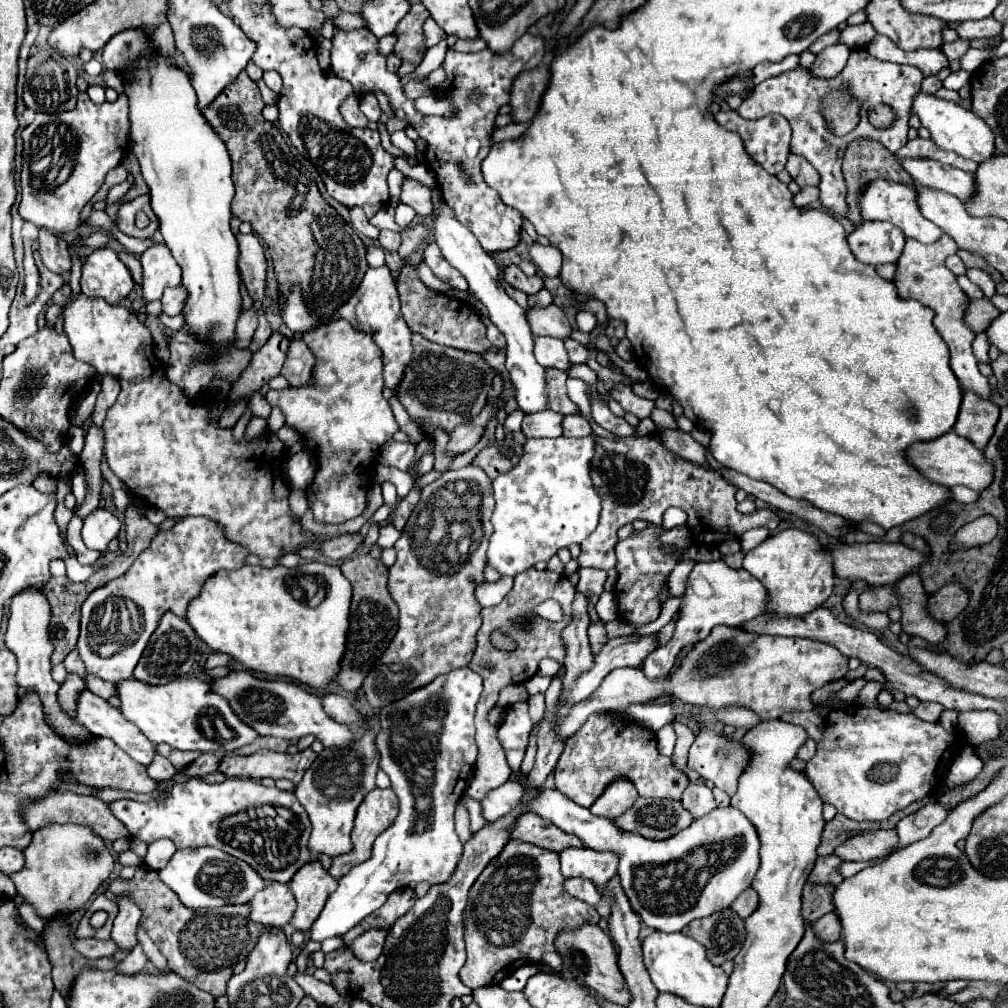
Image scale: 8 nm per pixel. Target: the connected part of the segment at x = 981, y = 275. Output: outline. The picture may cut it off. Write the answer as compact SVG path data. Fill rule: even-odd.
M968 270L968 274L966 274L982 292L984 292L984 298L992 298L994 294L996 294L996 284L990 280L990 276L986 276L986 272L982 272L982 270Z

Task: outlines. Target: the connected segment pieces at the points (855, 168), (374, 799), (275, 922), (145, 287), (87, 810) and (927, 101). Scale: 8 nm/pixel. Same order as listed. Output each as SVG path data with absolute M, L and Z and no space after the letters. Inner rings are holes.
M860 138L860 140L854 140L846 146L846 152L844 152L844 158L842 158L842 174L844 174L844 180L846 180L846 188L848 188L848 196L846 196L846 202L850 204L850 216L848 220L854 222L854 224L862 224L864 218L860 216L860 190L870 184L872 180L892 180L892 182L902 182L902 184L914 184L914 180L910 178L910 174L894 160L892 152L888 152L880 142L876 140L870 140L870 138Z
M374 788L372 792L368 792L354 820L354 830L352 830L354 850L350 854L336 856L332 860L330 874L338 880L346 872L350 872L356 864L368 860L372 854L374 840L394 822L396 816L398 816L398 798L394 796L392 788L386 790Z
M268 882L262 892L250 900L250 918L262 926L284 928L296 910L296 900L288 884Z
M158 242L142 254L142 298L146 302L160 300L164 288L180 286L178 262L170 256L170 250Z
M52 792L50 796L36 800L36 802L26 802L22 806L22 818L24 822L30 826L30 830L38 830L50 824L66 824L66 822L74 822L74 824L86 824L90 826L96 834L100 834L104 840L118 840L118 838L128 838L130 834L126 832L126 826L122 822L116 820L114 814L110 814L108 804L104 804L102 800L94 798L94 796L78 796L74 792Z
M916 94L912 110L918 114L922 126L930 130L930 140L938 148L956 152L958 156L974 160L976 164L982 164L982 162L986 162L988 158L992 158L996 154L996 150L994 150L994 134L988 128L988 124L980 116L976 116L974 112L958 106L956 102L940 100L936 96Z

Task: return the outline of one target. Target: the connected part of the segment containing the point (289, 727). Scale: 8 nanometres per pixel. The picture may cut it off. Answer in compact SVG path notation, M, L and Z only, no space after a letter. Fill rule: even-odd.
M232 672L226 678L218 678L212 682L216 694L224 696L234 714L254 728L262 736L276 736L284 740L300 740L302 736L312 734L322 742L324 748L342 748L354 742L354 736L346 724L334 722L322 708L318 696L306 692L300 684L288 680L260 680L250 672Z

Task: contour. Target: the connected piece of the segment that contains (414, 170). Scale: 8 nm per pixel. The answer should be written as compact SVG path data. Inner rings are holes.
M398 156L394 162L396 162L394 168L400 170L404 176L410 176L410 178L414 178L414 180L426 184L426 186L432 186L432 184L434 184L434 174L432 174L432 170L430 170L428 166L424 166L424 164L410 166L404 156Z

